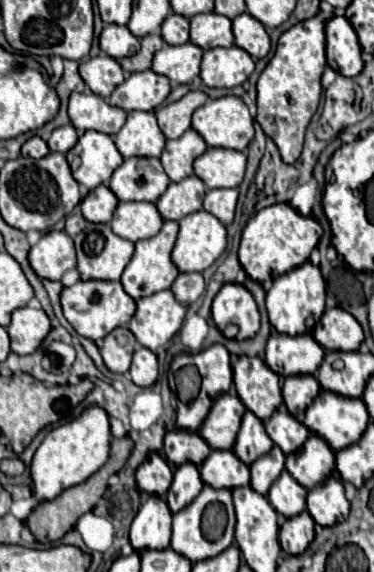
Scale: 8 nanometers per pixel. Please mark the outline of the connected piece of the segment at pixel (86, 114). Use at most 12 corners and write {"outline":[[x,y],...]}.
{"outline":[[73,92],[71,122],[79,134],[113,136],[125,110],[93,92]]}

